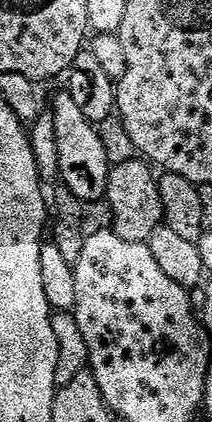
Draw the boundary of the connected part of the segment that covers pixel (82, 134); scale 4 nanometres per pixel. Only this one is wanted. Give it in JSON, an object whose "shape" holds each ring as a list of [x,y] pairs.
{"shape":[[[61,90],[57,101],[51,107],[55,122],[56,141],[59,144],[60,183],[75,194],[86,206],[93,206],[96,200],[105,200],[109,185],[109,169],[107,151],[98,132],[98,125],[88,120],[86,114],[79,109],[68,90]]]}

